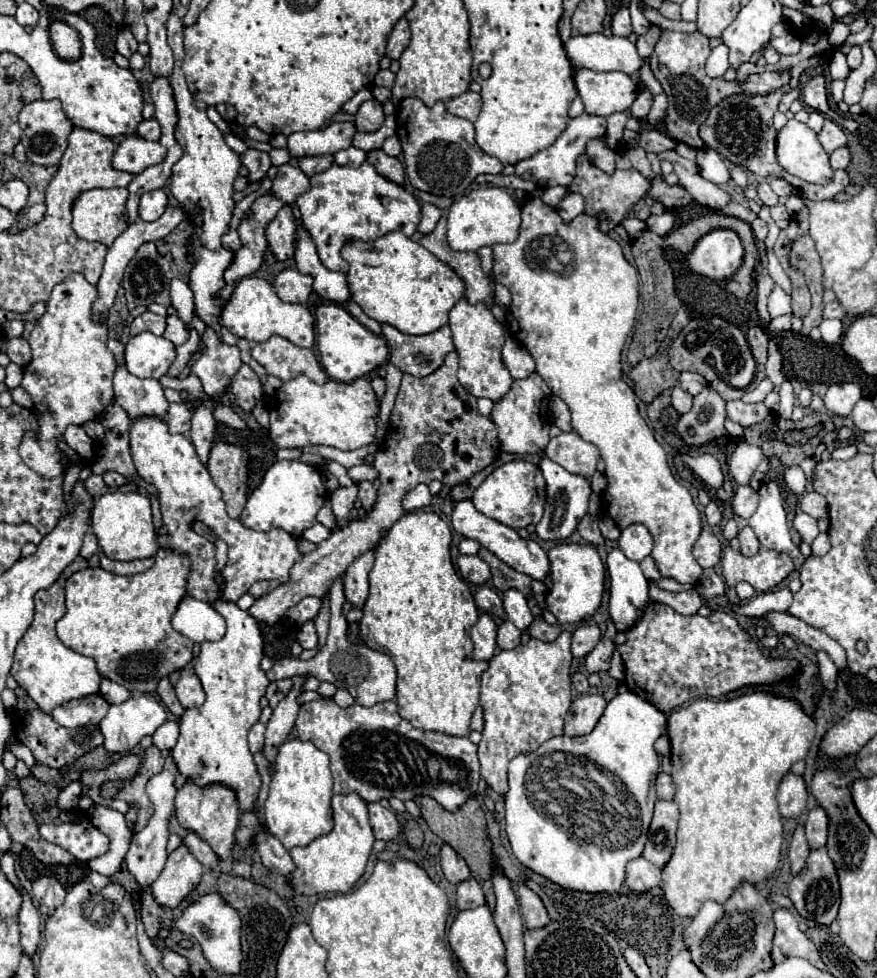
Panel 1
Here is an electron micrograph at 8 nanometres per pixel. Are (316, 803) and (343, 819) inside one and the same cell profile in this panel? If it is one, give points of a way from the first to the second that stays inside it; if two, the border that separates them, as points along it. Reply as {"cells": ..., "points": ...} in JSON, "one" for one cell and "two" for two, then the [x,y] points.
{"cells":"two","points":[[289,850],[297,846],[306,847],[314,839],[327,835],[332,831],[334,828],[333,809],[331,806],[333,794]]}

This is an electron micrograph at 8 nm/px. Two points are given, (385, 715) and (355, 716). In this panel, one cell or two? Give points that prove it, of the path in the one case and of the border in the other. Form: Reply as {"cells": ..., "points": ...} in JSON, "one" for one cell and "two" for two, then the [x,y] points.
{"cells":"one","points":[[370,720]]}

